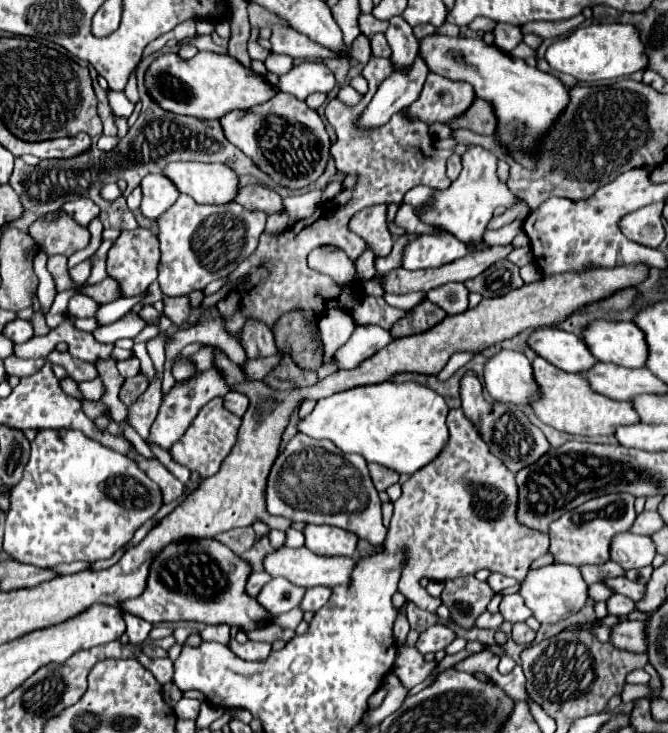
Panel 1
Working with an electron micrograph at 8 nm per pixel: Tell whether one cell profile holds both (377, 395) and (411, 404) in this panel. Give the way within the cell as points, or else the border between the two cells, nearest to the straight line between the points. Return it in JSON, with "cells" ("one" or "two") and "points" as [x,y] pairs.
{"cells":"one","points":[[394,404]]}

